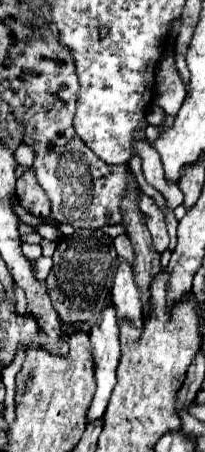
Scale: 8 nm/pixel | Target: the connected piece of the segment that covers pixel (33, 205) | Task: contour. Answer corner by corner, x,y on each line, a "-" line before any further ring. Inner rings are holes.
32,167
18,177
16,195
18,195
20,205
22,205
24,209
28,209
32,215
40,215
40,217
48,217
48,215
50,215
48,195
46,195
46,191
38,185
36,173
32,171

